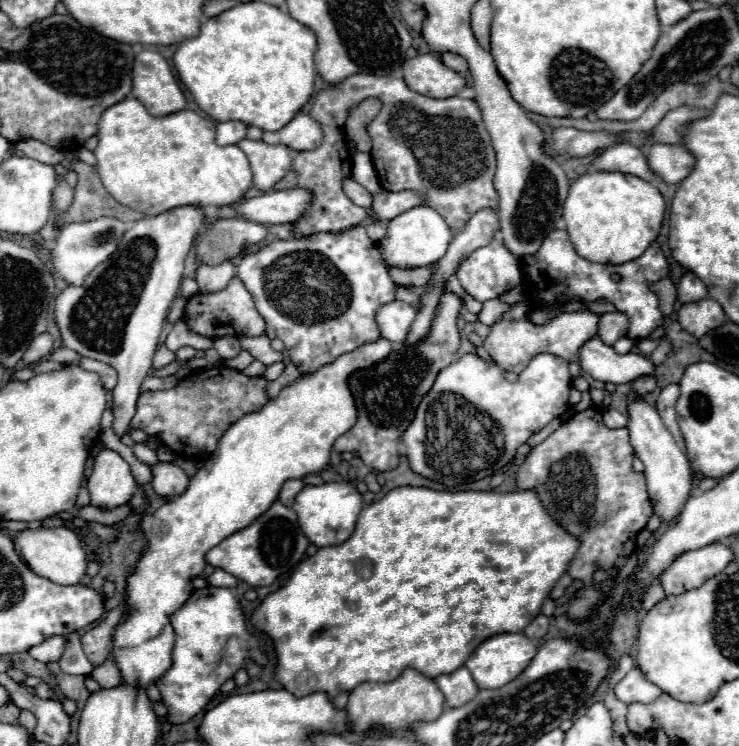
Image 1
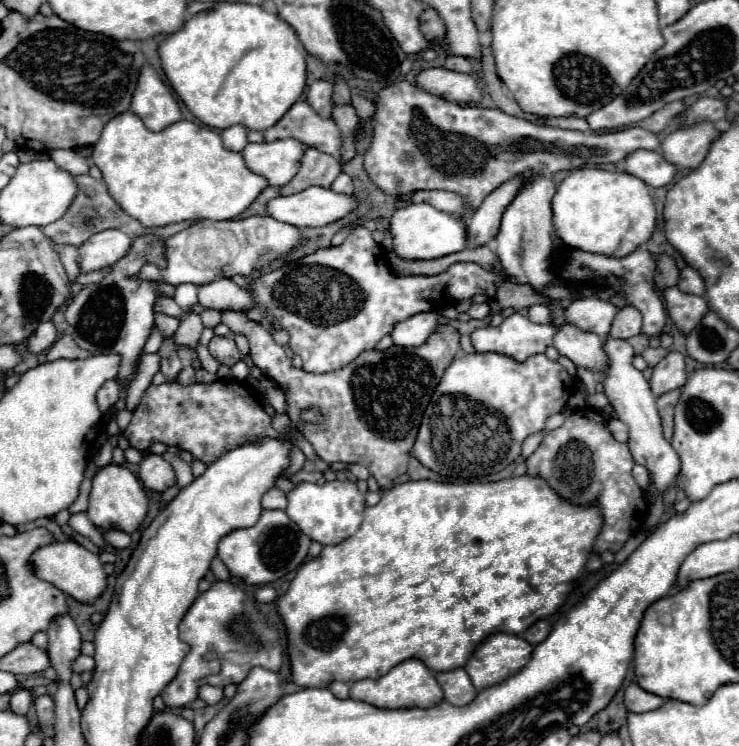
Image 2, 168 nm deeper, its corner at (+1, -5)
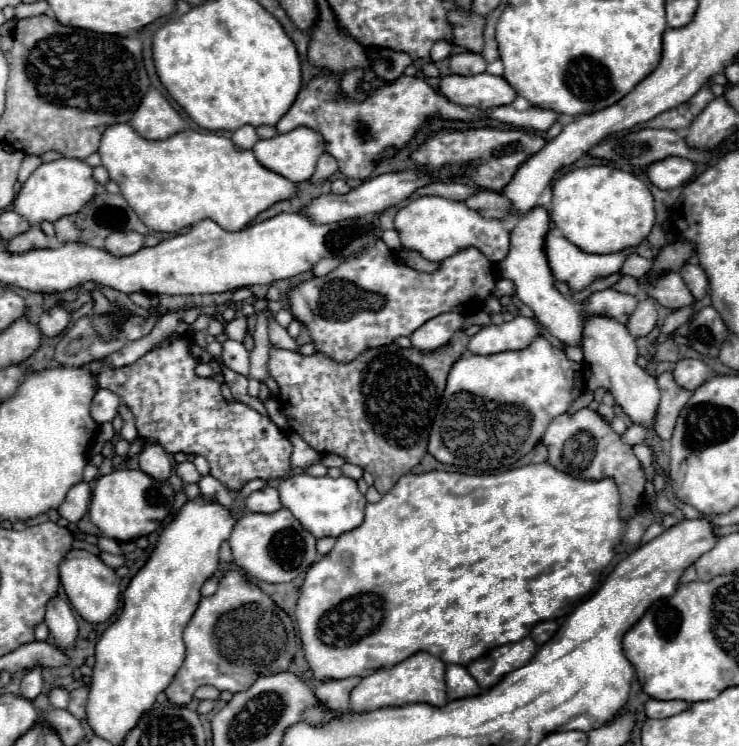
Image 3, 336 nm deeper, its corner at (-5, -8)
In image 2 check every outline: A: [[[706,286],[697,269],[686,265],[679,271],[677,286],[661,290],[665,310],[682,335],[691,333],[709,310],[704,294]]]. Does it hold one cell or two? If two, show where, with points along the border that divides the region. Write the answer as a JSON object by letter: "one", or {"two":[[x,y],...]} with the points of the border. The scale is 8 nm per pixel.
{"A":{"two":[[677,285],[688,293],[703,297]]}}

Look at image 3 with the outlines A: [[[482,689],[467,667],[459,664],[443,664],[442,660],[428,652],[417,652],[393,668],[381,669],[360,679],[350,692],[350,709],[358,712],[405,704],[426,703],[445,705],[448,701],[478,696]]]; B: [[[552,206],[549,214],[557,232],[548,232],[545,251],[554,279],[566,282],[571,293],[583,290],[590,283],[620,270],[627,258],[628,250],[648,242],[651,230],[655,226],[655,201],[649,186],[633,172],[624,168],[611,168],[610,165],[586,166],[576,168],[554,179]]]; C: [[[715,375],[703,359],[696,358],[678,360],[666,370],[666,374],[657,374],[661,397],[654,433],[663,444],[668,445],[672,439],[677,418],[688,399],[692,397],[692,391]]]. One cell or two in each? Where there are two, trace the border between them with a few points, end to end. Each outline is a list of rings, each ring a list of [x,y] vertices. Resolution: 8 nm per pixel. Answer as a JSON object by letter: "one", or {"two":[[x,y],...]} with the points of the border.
{"A":{"two":[[447,665],[444,670],[444,680],[446,696],[449,700]]},"B":{"two":[[557,231],[583,251],[599,254],[627,251]]},"C":{"two":[[670,369],[673,379],[679,385],[691,391]]}}

